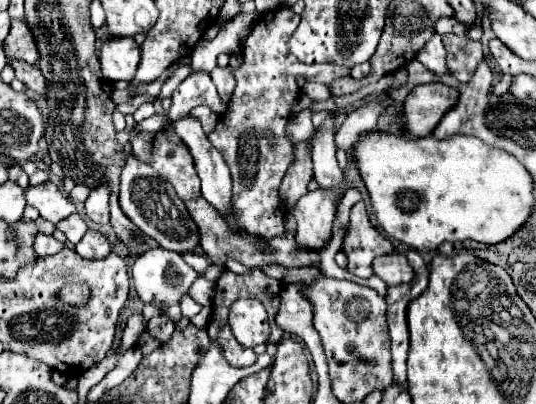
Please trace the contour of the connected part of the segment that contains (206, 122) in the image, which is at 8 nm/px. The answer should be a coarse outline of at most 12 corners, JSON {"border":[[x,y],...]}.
{"border":[[207,106],[191,110],[203,122],[205,132],[217,126],[217,116]]}

